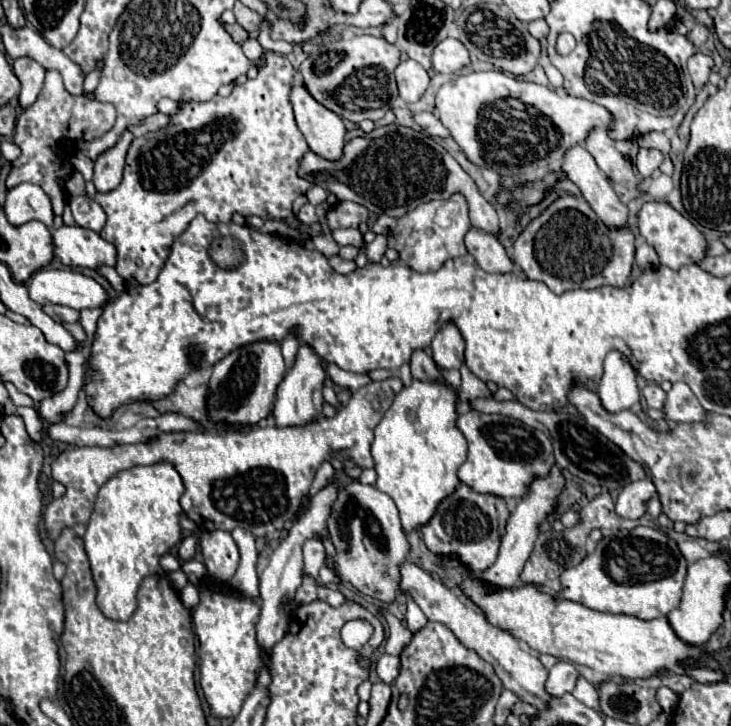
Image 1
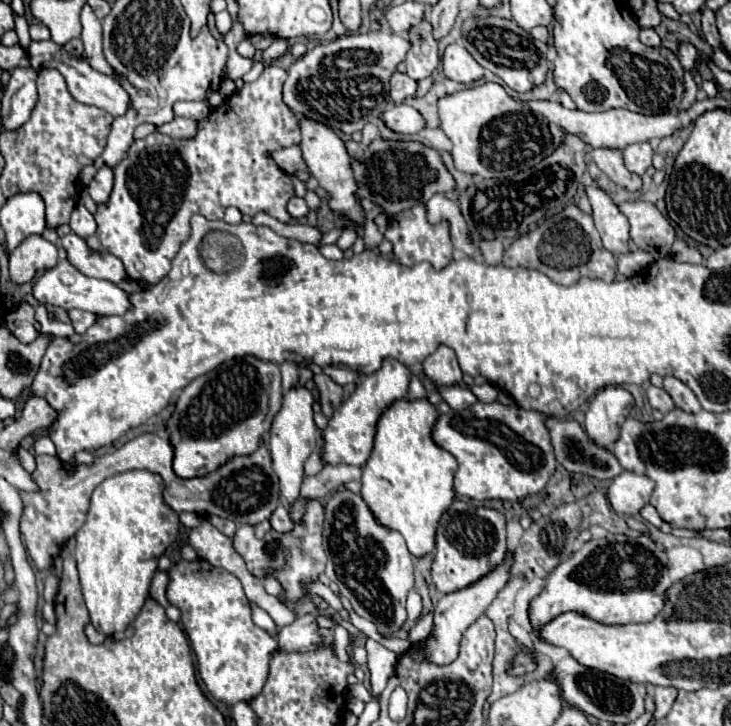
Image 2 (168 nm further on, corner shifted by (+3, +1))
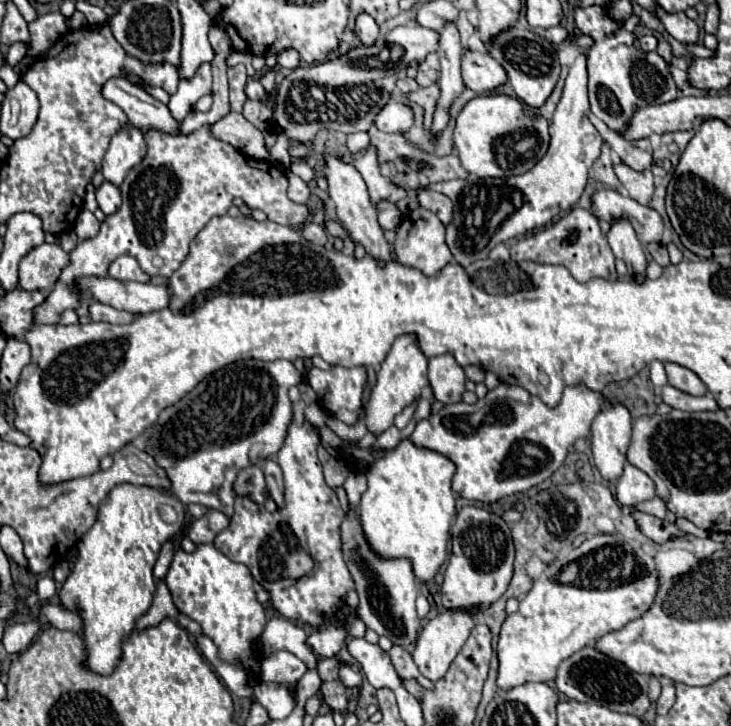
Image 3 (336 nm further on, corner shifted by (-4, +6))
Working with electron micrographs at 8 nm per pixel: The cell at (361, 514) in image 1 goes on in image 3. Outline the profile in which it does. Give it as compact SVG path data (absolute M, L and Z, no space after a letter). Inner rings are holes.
M355 508L345 512L345 518L339 526L341 532L341 552L349 568L349 574L355 582L355 592L359 594L357 616L381 636L387 636L393 644L409 646L417 638L419 616L415 612L415 598L419 594L419 582L413 574L409 558L383 558L379 556L361 528L361 518Z

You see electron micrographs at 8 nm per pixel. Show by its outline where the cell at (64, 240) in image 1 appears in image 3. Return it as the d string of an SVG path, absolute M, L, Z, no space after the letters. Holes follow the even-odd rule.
M119 256L109 266L109 276L117 280L137 280L137 282L149 282L149 276L139 268L137 260L131 256Z

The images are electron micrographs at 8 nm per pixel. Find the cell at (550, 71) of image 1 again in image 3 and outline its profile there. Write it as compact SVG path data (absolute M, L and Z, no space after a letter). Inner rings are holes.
M592 112L588 113L588 118L591 118L592 124L595 124L595 128L601 132L601 136L611 142L613 150L619 154L619 158L627 166L631 166L633 170L639 170L639 172L651 168L651 164L653 164L653 148L651 148L651 142L647 138L627 142L619 134L615 134L613 130L609 130Z

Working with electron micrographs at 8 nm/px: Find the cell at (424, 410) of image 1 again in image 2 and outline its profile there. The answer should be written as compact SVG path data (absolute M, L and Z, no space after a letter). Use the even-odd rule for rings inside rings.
M428 399L394 401L378 421L374 449L362 469L360 495L368 501L380 525L398 531L406 539L408 551L414 557L434 551L438 521L454 501L452 479L458 463L430 439L436 419L438 411Z

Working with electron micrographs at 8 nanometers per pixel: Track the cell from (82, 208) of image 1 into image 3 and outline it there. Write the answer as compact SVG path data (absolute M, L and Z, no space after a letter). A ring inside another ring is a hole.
M81 210L75 220L75 232L81 240L93 238L99 232L99 220L95 218L95 214L89 210Z

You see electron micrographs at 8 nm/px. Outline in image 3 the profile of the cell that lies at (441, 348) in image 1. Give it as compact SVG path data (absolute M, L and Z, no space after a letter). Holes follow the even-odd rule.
M451 352L429 360L429 384L439 402L453 404L461 400L465 392L465 372Z

